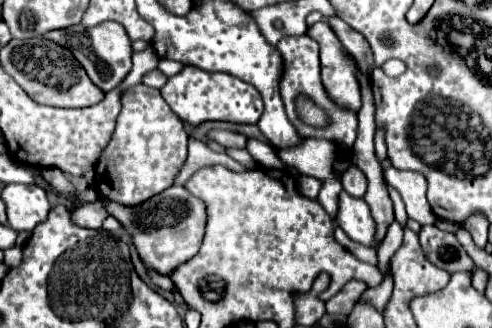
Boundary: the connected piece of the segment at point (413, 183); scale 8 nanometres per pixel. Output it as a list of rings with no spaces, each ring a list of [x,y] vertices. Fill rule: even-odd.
[[[388,166],[384,170],[384,180],[388,186],[396,188],[406,204],[408,218],[420,224],[436,224],[436,216],[426,200],[426,178],[420,172],[406,172]]]

